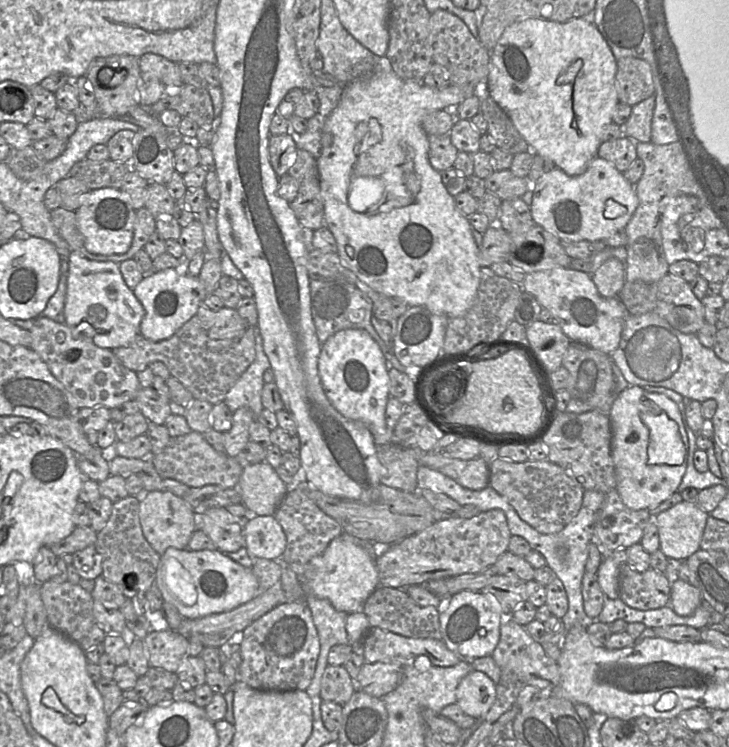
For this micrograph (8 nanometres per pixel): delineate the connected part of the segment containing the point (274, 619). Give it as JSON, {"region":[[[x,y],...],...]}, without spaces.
{"region":[[[288,602],[273,608],[243,630],[241,664],[236,681],[264,691],[306,692],[315,673],[320,641],[313,617],[303,602]]]}

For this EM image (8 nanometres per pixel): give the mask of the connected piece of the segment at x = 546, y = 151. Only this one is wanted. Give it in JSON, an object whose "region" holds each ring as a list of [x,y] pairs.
{"region":[[[529,18],[508,26],[490,52],[487,94],[511,119],[534,154],[550,160],[568,176],[578,176],[597,156],[604,129],[612,123],[619,103],[617,60],[595,24],[583,18],[565,23]]]}

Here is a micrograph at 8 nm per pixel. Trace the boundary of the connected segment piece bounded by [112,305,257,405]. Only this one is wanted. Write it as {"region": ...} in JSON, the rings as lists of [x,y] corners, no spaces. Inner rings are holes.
{"region":[[[200,305],[197,313],[170,338],[151,341],[140,333],[127,345],[114,348],[113,354],[128,369],[138,372],[154,361],[163,362],[171,376],[191,392],[195,399],[212,405],[223,402],[226,394],[255,359],[257,327],[244,320],[236,309],[212,311]]]}

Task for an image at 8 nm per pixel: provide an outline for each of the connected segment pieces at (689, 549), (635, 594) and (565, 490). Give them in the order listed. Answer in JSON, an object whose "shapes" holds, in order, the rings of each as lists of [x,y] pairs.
{"shapes":[[[[681,501],[654,517],[660,550],[669,559],[686,561],[700,549],[708,513],[696,503]]],[[[623,564],[620,567],[619,598],[629,607],[647,611],[670,603],[667,577],[653,569],[638,572]]],[[[497,458],[489,465],[489,470],[489,486],[514,508],[524,522],[541,534],[555,534],[563,530],[582,506],[583,487],[548,459],[515,463]]]]}

